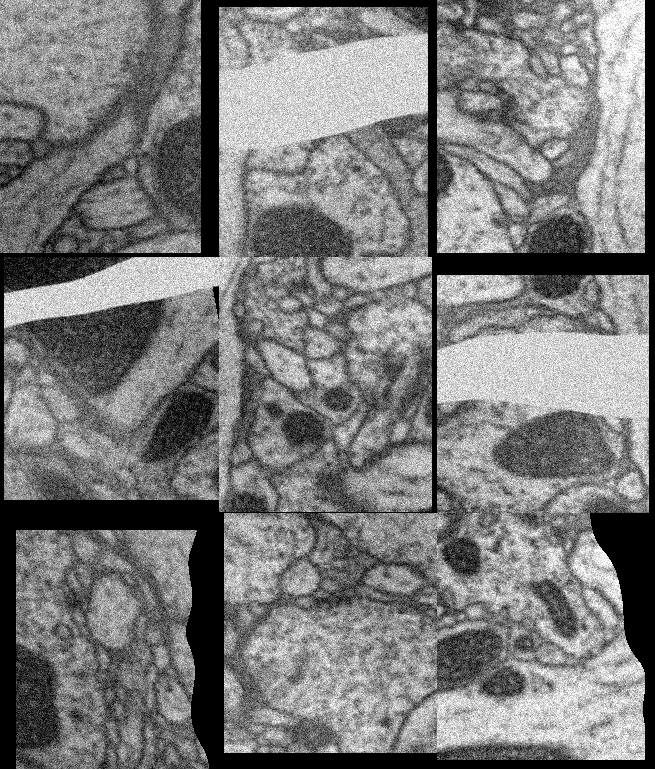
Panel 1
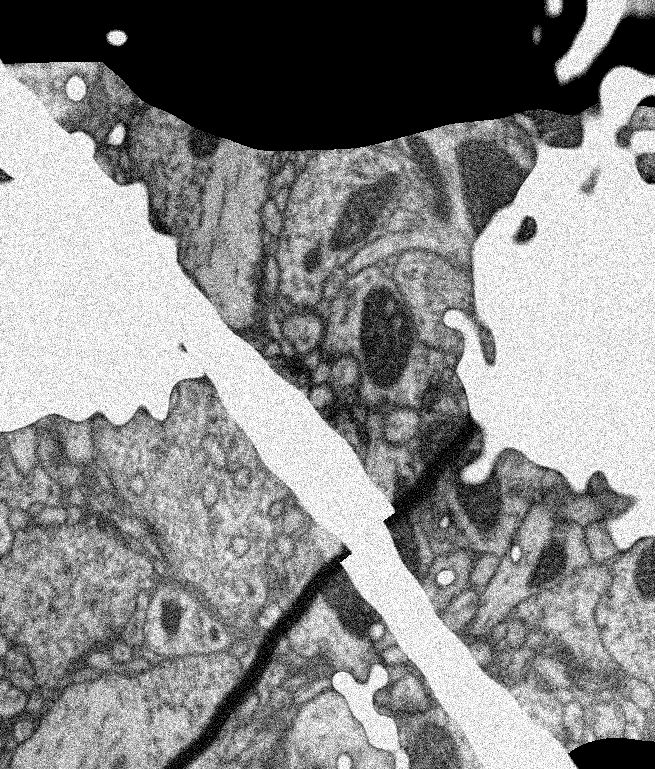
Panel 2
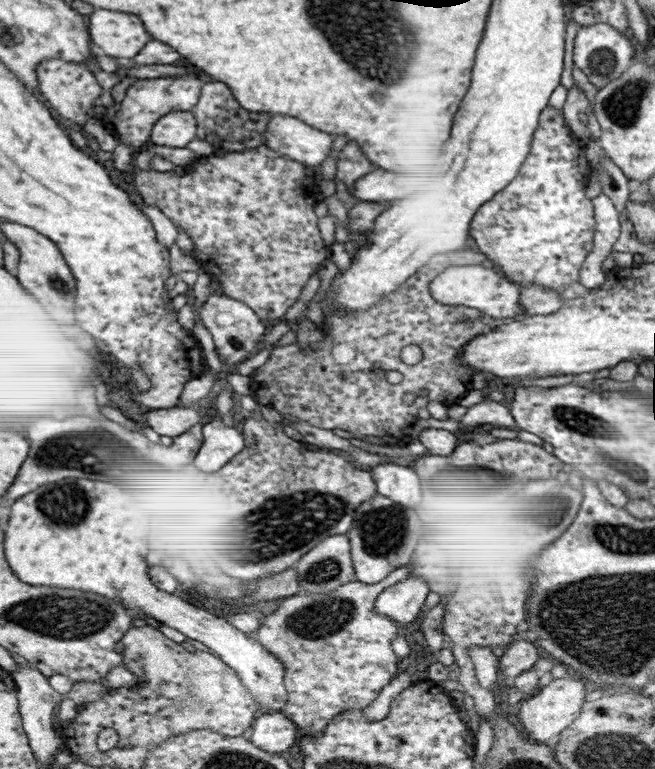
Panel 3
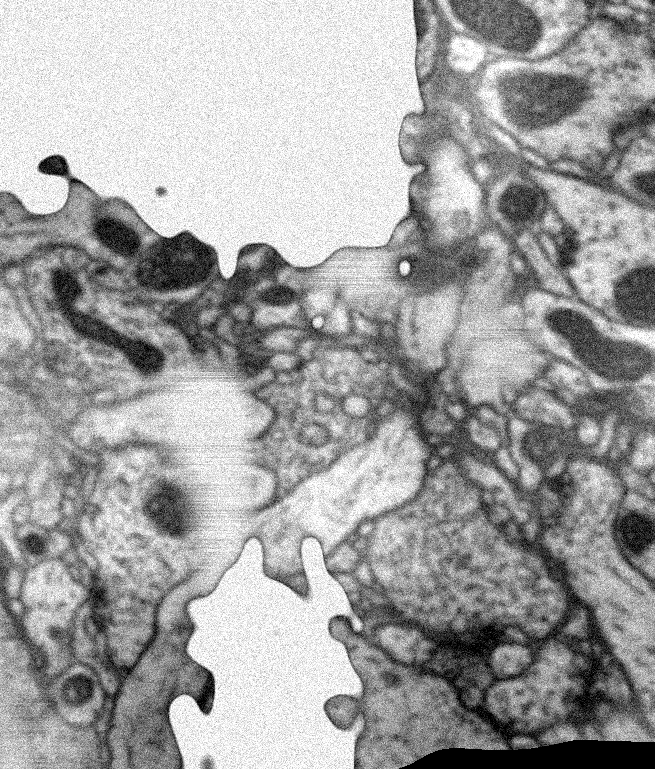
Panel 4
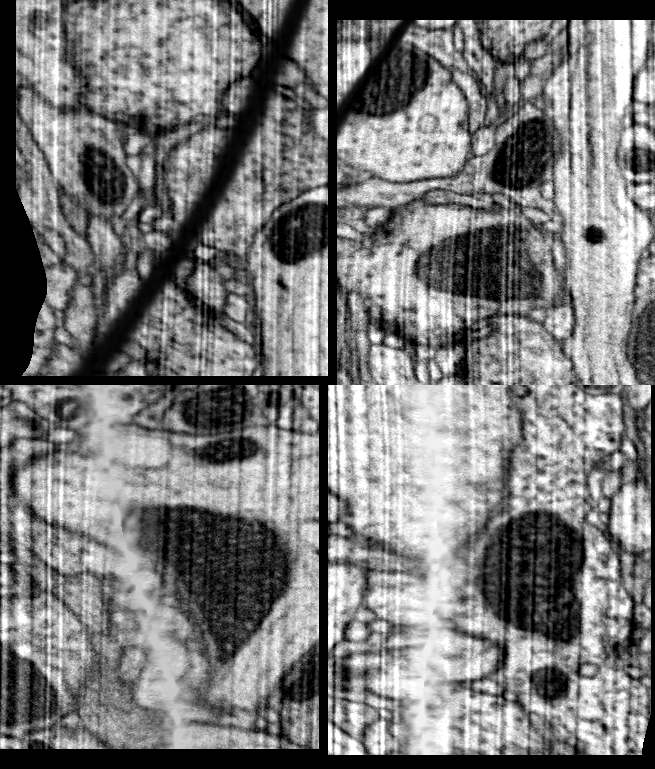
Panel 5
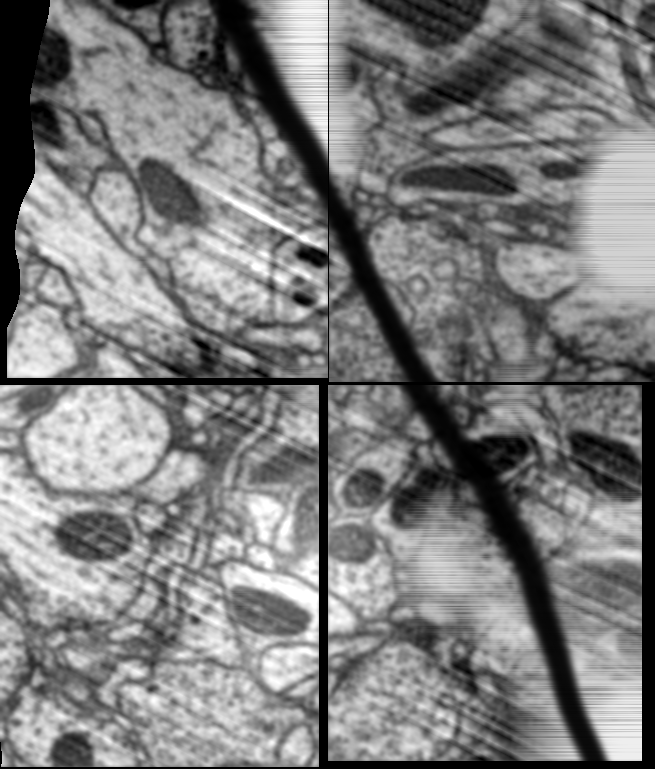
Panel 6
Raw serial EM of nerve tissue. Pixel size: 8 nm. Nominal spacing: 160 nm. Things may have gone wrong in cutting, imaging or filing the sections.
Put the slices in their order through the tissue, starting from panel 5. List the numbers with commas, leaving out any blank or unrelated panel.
5, 1, 4, 3, 2, 6

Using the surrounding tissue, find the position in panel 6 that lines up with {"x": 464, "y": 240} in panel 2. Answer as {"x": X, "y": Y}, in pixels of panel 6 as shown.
{"x": 565, "y": 545}

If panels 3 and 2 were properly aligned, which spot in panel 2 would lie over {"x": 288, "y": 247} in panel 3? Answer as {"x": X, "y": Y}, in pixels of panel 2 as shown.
{"x": 95, "y": 559}

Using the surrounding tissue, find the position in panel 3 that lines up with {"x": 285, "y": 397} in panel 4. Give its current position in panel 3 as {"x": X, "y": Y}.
{"x": 426, "y": 381}

